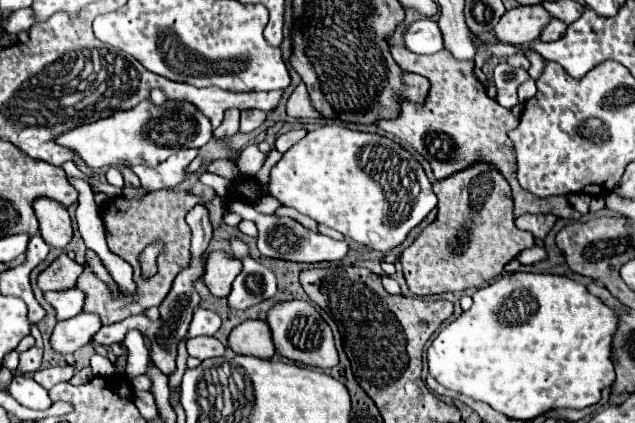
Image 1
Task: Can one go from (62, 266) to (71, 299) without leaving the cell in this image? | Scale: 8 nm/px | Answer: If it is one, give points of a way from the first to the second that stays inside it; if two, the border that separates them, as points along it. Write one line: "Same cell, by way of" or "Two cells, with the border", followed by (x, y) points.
Two cells, with the border (45, 292), (66, 291), (67, 289), (73, 289), (73, 287), (76, 286)

